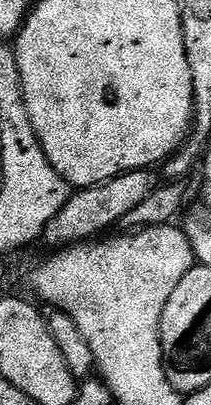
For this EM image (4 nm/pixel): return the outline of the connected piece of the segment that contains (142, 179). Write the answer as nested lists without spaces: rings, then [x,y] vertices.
[[[150,170],[126,171],[121,175],[108,179],[98,186],[84,187],[70,194],[63,209],[47,224],[42,235],[44,243],[50,248],[59,249],[84,242],[102,234],[115,223],[120,224],[137,205],[152,191],[155,180]]]

